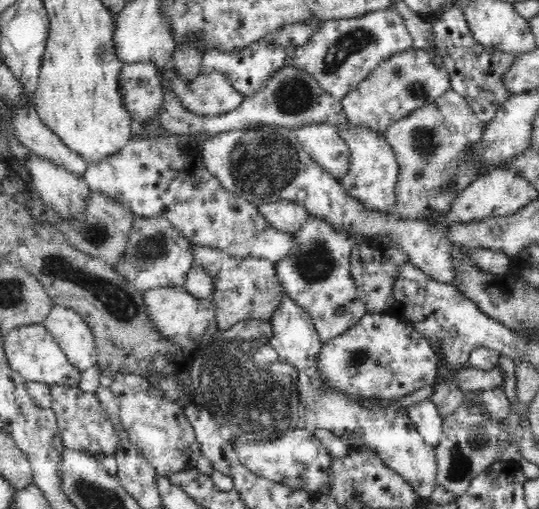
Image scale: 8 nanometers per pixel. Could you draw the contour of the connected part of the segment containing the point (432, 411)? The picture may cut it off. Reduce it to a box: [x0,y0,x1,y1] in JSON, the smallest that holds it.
[408,398,443,447]

